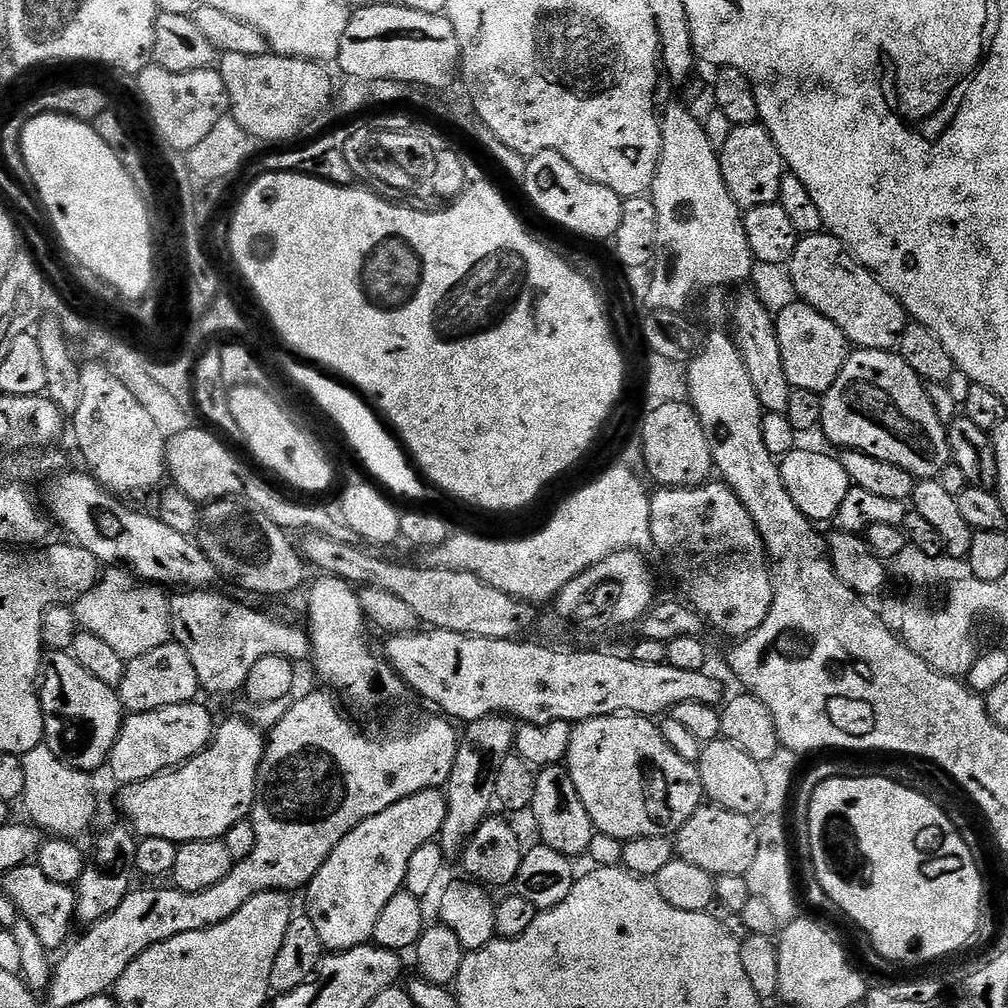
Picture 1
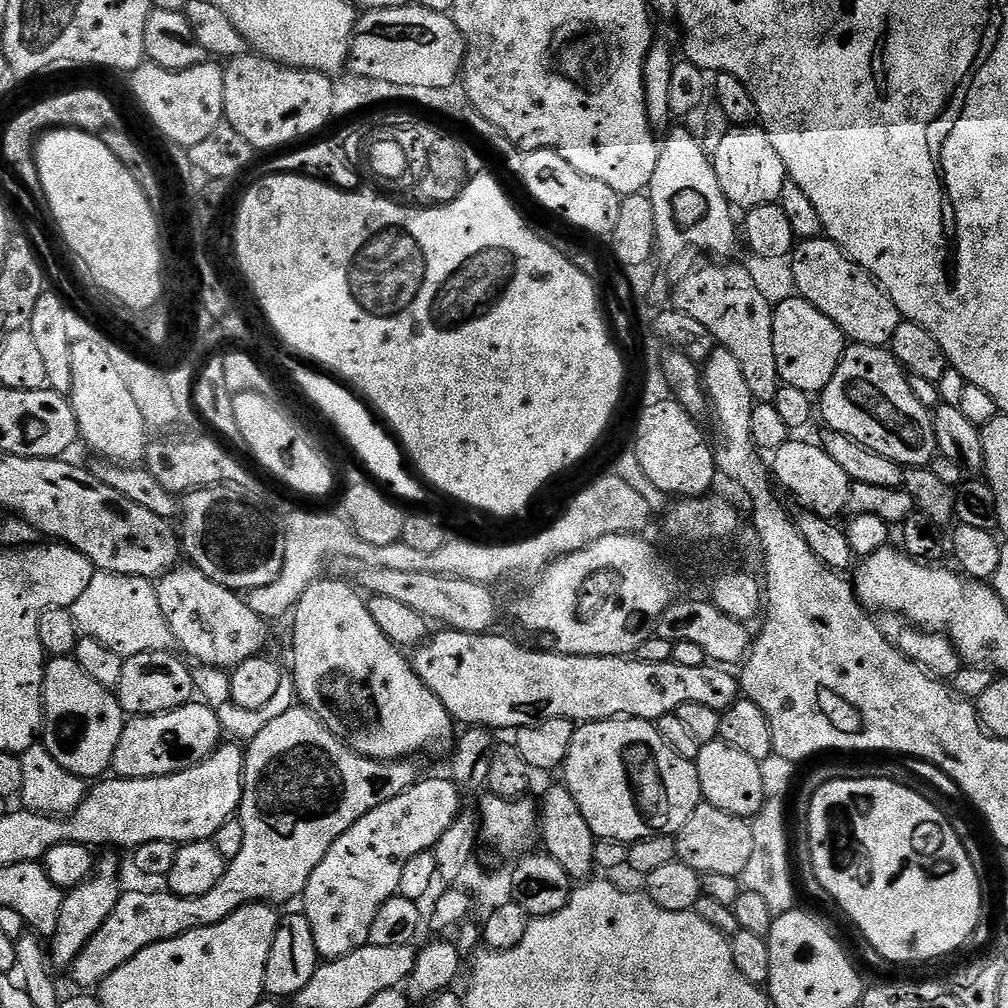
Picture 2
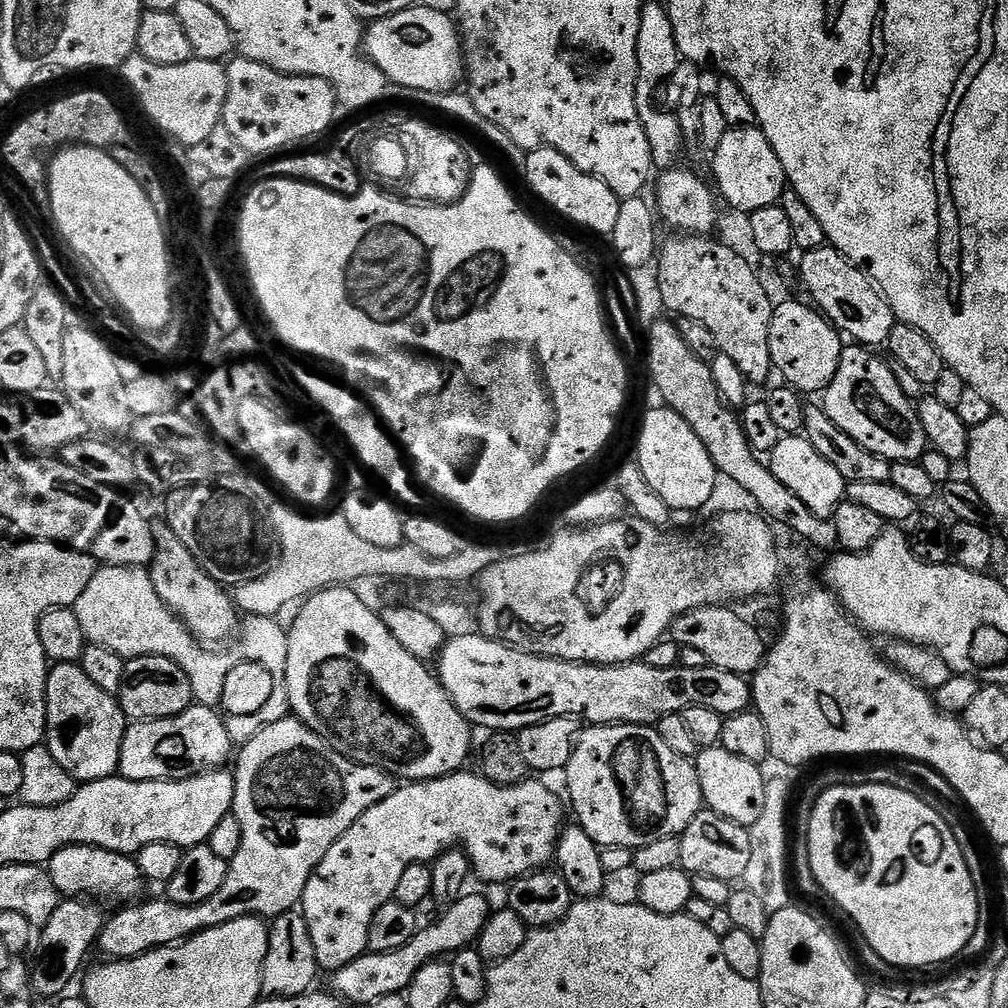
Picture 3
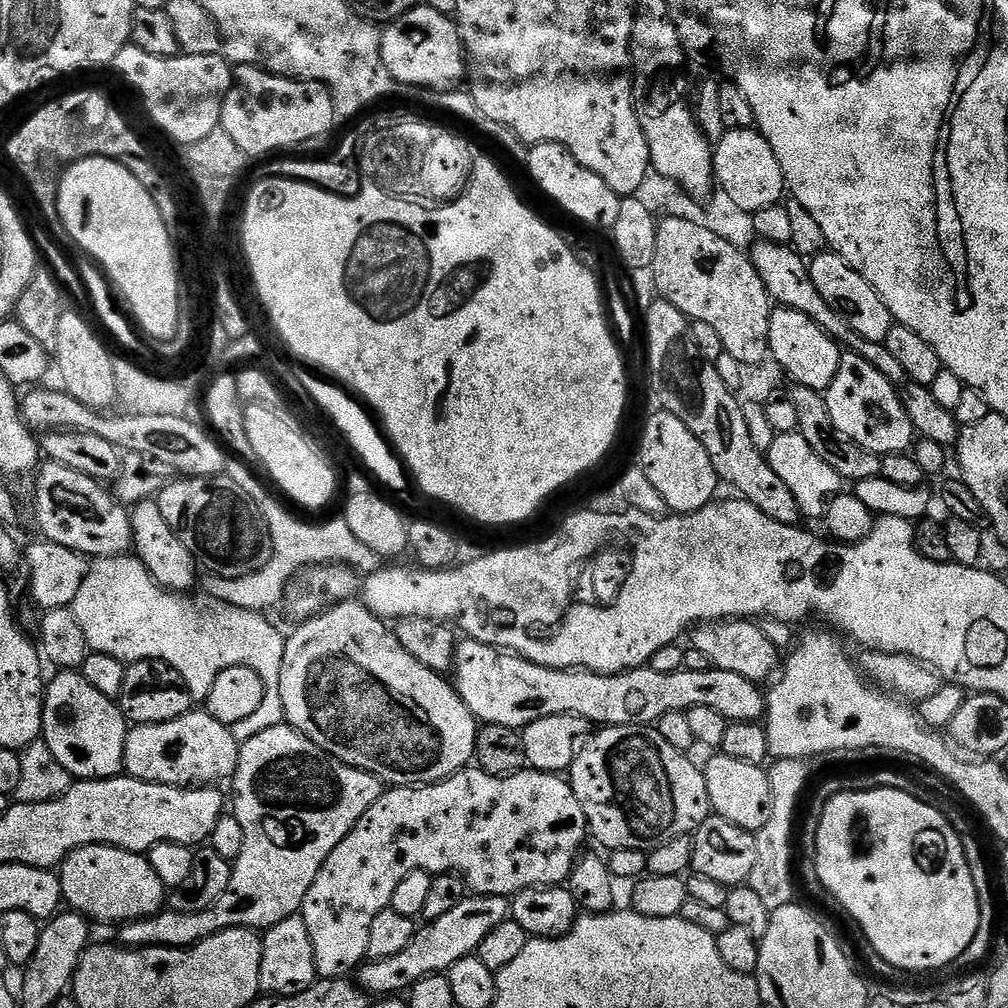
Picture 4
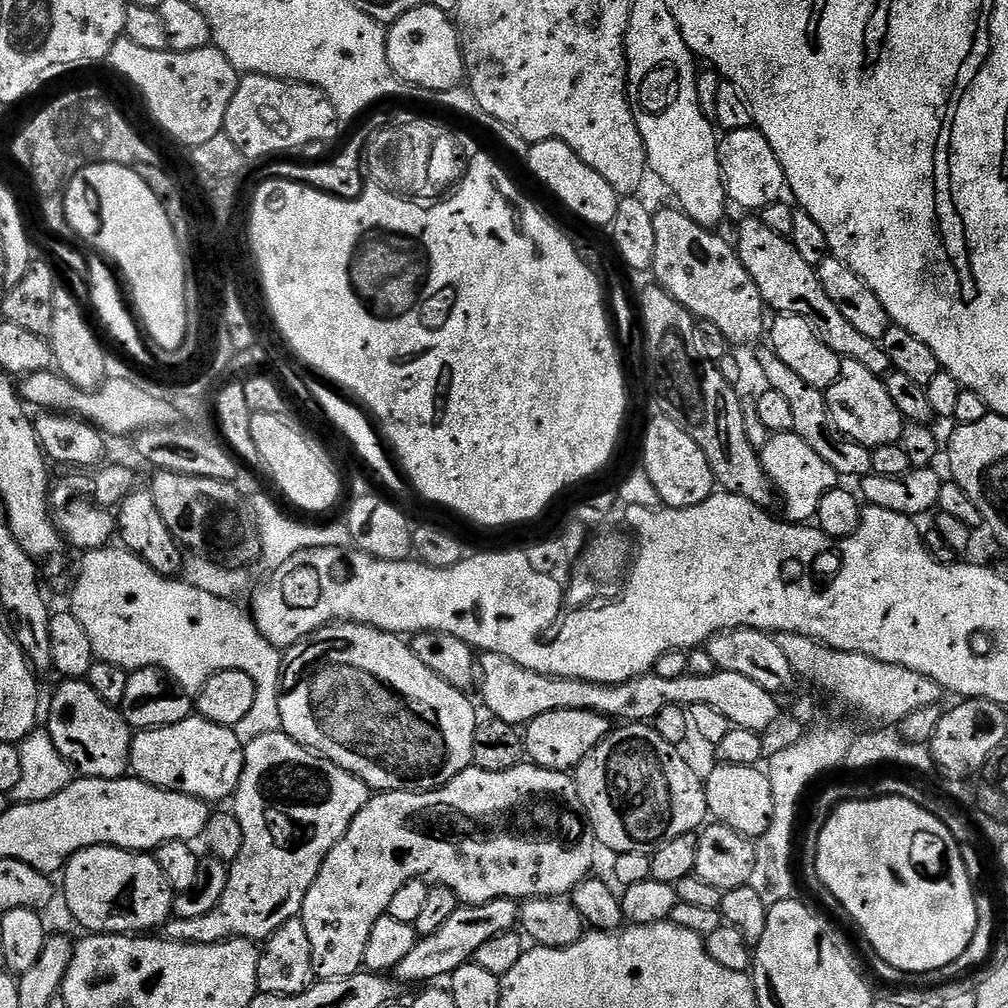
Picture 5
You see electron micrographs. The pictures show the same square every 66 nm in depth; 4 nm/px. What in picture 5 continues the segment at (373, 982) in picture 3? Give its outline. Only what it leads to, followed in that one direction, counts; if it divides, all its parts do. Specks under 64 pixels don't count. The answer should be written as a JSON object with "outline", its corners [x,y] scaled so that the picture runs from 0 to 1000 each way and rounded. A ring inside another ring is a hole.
{"outline":[[[487,893],[481,897],[459,898],[450,903],[449,909],[435,922],[435,927],[414,932],[411,942],[407,942],[407,946],[403,946],[403,950],[399,950],[399,954],[395,954],[391,961],[392,971],[398,977],[417,976],[413,978],[439,973],[455,959],[465,955],[471,949],[474,938],[478,938],[478,935],[486,935],[486,931],[494,927],[509,924],[515,916],[516,897],[510,893]]]}

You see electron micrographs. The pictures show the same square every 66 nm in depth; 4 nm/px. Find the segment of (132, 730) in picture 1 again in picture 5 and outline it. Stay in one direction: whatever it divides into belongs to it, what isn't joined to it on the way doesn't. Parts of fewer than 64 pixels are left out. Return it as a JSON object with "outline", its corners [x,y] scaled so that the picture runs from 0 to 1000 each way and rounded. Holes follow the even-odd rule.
{"outline":[[[191,708],[173,720],[144,722],[131,731],[129,766],[154,782],[181,786],[203,796],[233,791],[242,763],[242,739],[233,725]]]}

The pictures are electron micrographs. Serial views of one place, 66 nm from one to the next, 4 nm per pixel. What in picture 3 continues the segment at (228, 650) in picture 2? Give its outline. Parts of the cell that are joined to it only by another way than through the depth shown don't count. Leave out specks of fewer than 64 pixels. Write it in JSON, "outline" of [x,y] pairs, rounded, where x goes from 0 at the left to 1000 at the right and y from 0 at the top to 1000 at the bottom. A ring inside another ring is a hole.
{"outline":[[[166,519],[154,521],[153,538],[157,543],[149,561],[149,570],[153,585],[157,585],[163,600],[203,640],[218,639],[229,631],[231,634],[236,627],[236,604],[233,594],[222,588],[225,587],[223,580],[208,573],[192,550],[188,550],[188,546],[185,546],[185,542],[181,542],[179,535],[168,526]]]}

